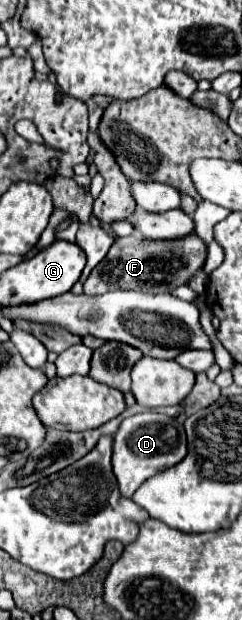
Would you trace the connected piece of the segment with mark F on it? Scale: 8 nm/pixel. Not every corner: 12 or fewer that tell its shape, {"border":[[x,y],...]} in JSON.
{"border":[[197,233],[117,237],[83,283],[89,297],[171,293],[205,265]]}

